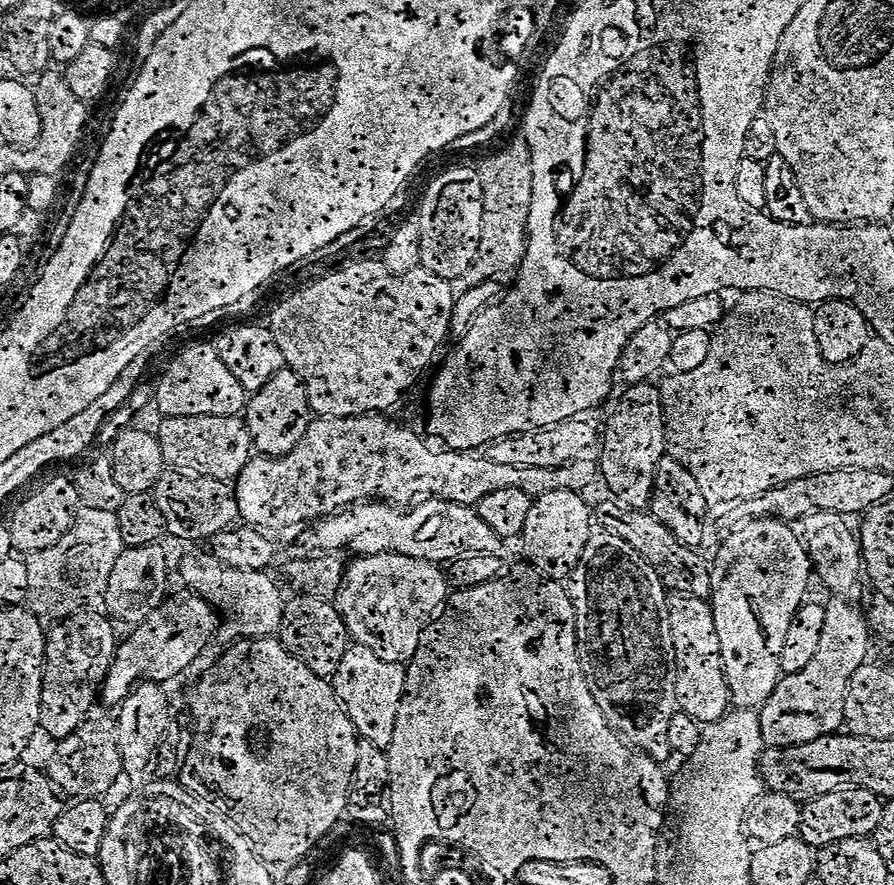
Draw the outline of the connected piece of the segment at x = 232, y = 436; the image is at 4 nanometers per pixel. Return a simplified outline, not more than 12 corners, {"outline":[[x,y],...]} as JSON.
{"outline":[[240,416],[159,422],[164,463],[232,482],[254,455]]}

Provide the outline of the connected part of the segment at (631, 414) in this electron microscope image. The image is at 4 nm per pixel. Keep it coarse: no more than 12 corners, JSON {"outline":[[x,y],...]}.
{"outline":[[655,383],[602,432],[598,472],[621,508],[651,505],[670,431]]}

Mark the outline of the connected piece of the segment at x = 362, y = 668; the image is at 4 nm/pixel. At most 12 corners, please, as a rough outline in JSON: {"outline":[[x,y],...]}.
{"outline":[[353,643],[330,683],[364,744],[394,742],[403,663]]}

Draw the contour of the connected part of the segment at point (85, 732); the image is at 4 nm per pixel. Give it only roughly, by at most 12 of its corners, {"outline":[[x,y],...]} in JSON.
{"outline":[[81,726],[46,775],[65,797],[99,800],[122,780],[115,731]]}

